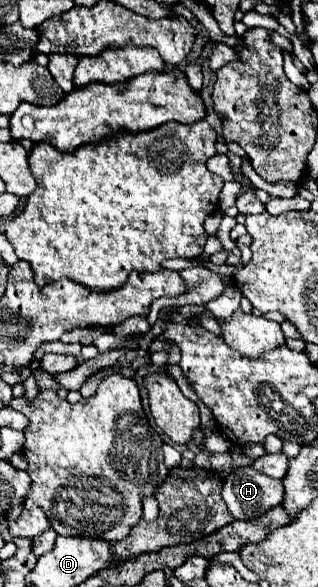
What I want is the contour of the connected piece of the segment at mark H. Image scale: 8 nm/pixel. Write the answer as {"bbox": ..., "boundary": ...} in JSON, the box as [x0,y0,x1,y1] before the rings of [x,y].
{"bbox":[222,467,284,521],"boundary":[[[236,467],[224,479],[222,497],[232,517],[246,521],[280,505],[284,497],[284,485],[280,479],[266,477],[258,469]]]}

